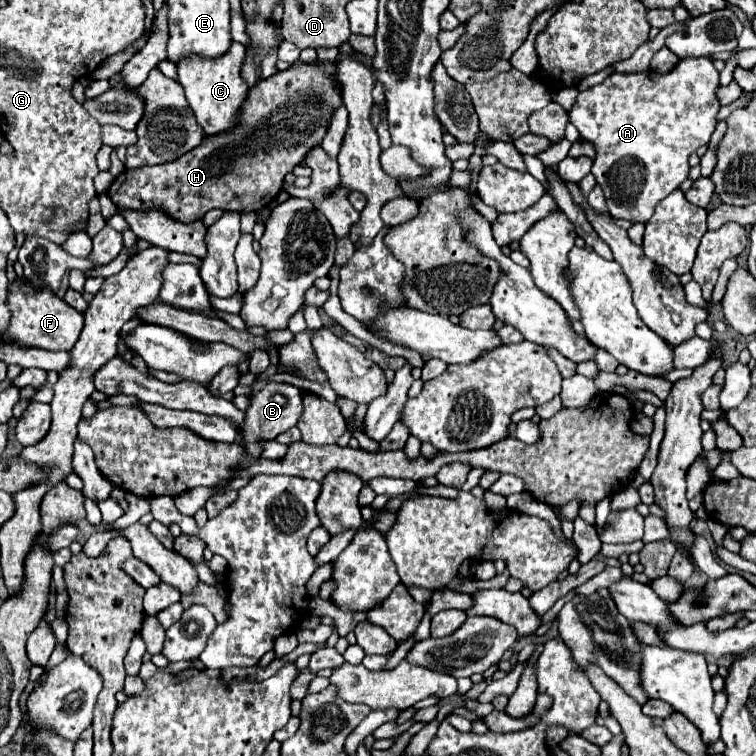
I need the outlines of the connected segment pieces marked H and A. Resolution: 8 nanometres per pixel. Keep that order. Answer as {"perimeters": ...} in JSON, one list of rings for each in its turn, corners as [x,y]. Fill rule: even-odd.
{"perimeters":[[[[297,62],[295,68],[277,72],[275,78],[261,80],[251,92],[241,110],[241,122],[233,132],[217,134],[213,138],[205,138],[201,146],[183,154],[181,158],[159,164],[159,166],[141,166],[135,170],[123,170],[113,184],[109,186],[107,194],[121,210],[163,210],[167,216],[191,224],[201,220],[209,210],[219,208],[225,212],[259,212],[273,204],[277,194],[283,190],[283,178],[297,166],[303,156],[317,144],[321,144],[327,124],[333,116],[333,110],[341,106],[341,92],[335,80],[337,66],[319,62],[317,66]]],[[[683,58],[667,74],[657,74],[653,70],[641,74],[613,72],[601,84],[579,92],[569,112],[569,122],[575,124],[581,138],[589,140],[597,150],[591,172],[605,192],[611,218],[645,224],[653,216],[655,206],[689,176],[689,154],[709,142],[717,124],[717,86],[719,72],[709,58]]]]}

